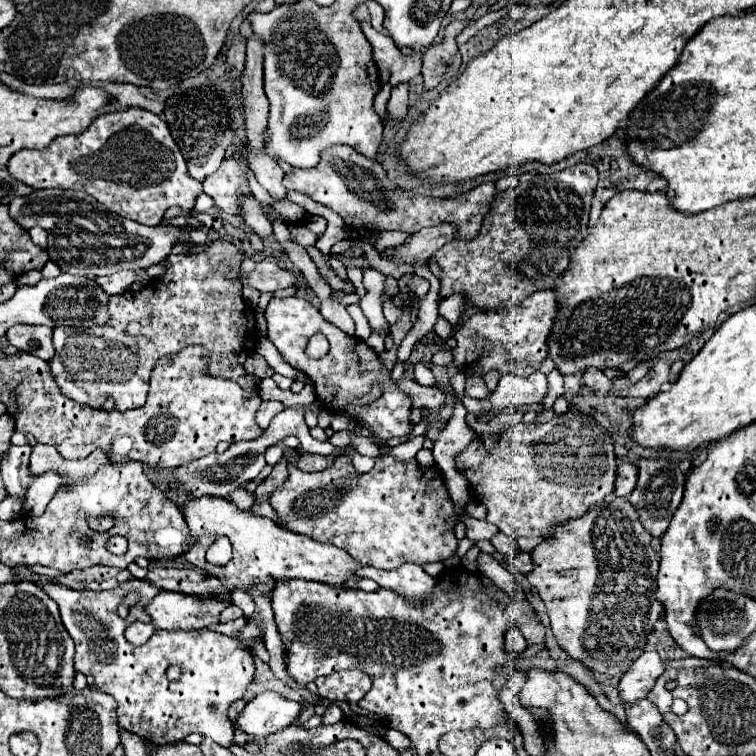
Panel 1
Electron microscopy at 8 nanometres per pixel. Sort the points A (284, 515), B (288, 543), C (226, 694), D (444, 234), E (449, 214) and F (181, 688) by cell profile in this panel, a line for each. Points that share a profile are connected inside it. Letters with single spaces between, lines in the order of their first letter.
A
B
C F
D
E

